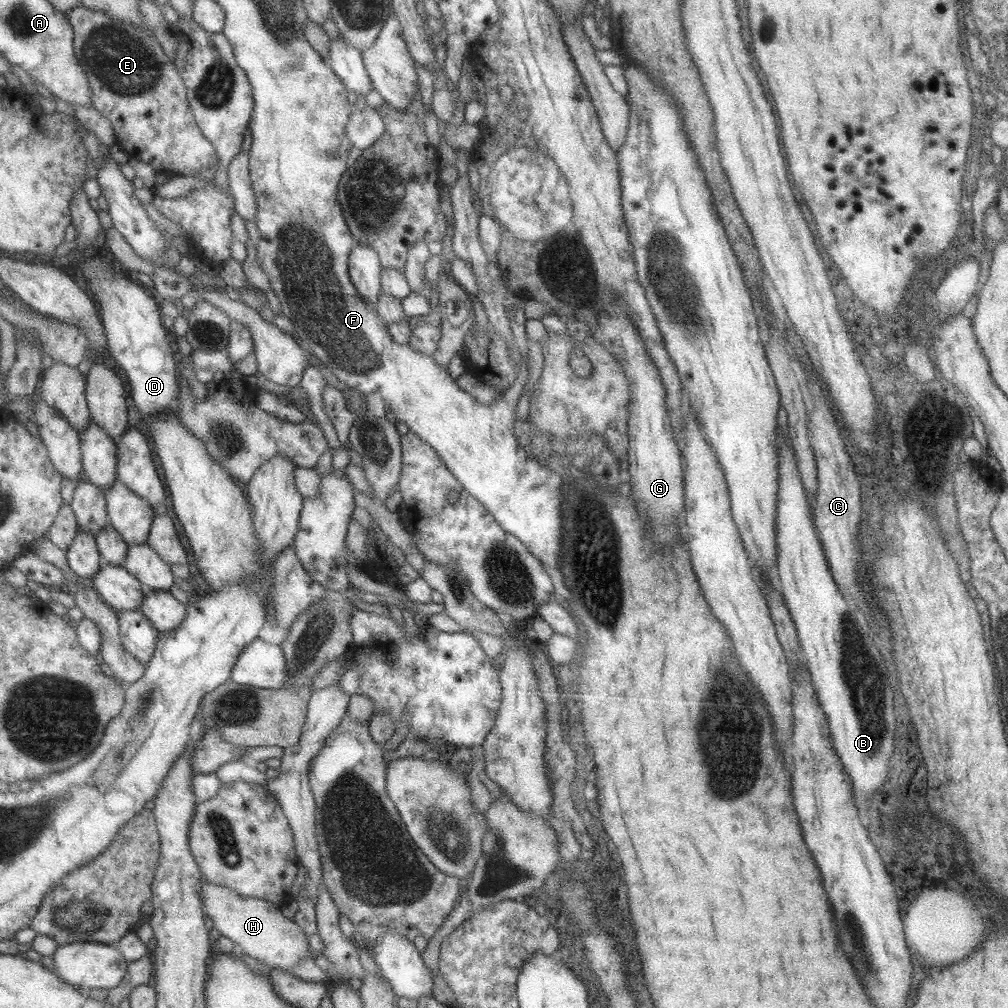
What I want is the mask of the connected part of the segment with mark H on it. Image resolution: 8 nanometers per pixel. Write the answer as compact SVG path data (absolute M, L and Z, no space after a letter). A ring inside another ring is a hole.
M205 878L202 882L202 899L203 912L212 921L212 929L215 928L214 930L218 930L221 935L227 936L233 942L236 942L240 952L245 952L249 956L264 960L273 969L292 972L297 965L301 965L309 957L315 957L311 954L310 939L305 933L305 930L302 930L302 927L293 918L287 918L281 912L281 906L265 899L240 895L232 888L213 884Z

